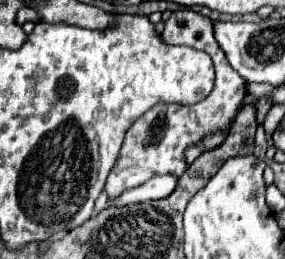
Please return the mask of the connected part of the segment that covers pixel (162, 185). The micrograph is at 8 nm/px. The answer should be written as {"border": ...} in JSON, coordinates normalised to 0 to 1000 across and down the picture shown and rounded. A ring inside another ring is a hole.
{"border":[[[561,676],[561,683],[533,683],[526,699],[512,699],[491,722],[449,730],[435,737],[421,761],[386,768],[379,799],[428,799],[428,792],[463,792],[463,784],[505,784],[505,776],[533,776],[533,768],[561,768],[561,761],[589,761],[604,745],[604,730],[618,722],[625,683],[611,676]]]}

